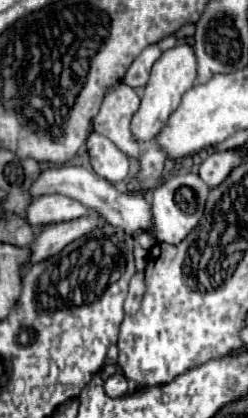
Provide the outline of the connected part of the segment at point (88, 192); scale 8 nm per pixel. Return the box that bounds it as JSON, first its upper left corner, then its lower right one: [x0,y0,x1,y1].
[29,167,153,235]

